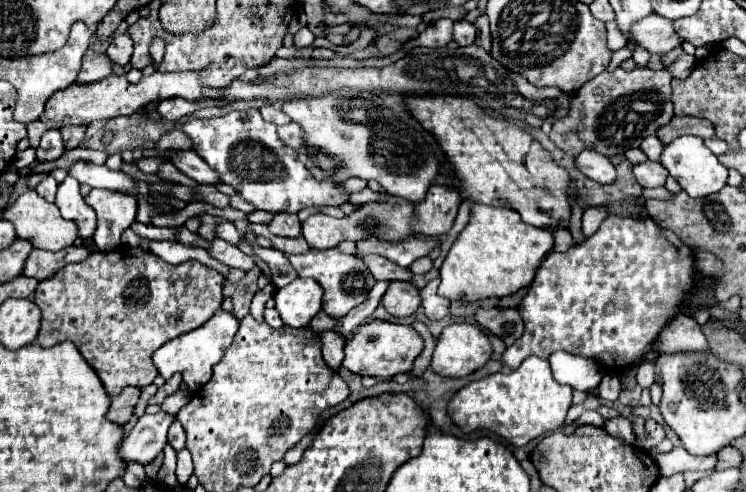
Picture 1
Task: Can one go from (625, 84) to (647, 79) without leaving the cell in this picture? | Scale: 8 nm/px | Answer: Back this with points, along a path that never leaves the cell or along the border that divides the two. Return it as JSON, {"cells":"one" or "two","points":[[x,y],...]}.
{"cells":"one","points":[[636,85]]}

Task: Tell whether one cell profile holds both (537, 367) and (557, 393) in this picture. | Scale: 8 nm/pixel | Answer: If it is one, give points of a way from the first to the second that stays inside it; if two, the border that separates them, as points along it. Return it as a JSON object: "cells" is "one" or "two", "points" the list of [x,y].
{"cells":"one","points":[[548,380]]}

